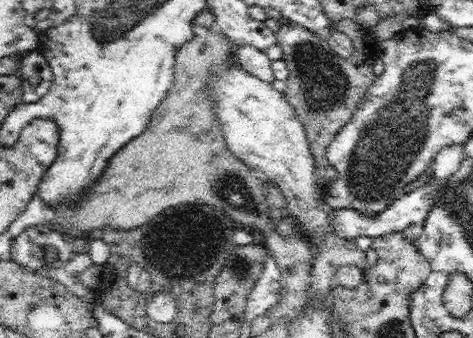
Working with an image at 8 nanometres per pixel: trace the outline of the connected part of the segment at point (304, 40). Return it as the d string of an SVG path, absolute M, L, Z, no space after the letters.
M343 19L335 29L345 33L354 45L354 52L349 58L341 58L331 50L325 41L307 28L290 22L280 25L275 32L277 44L282 48L282 58L286 61L289 75L286 100L295 110L297 119L305 127L311 154L317 168L317 184L322 190L328 183L337 180L338 172L330 165L326 157L326 148L334 141L343 125L349 123L369 85L375 81L373 65L379 58L379 46L367 27L351 20Z

